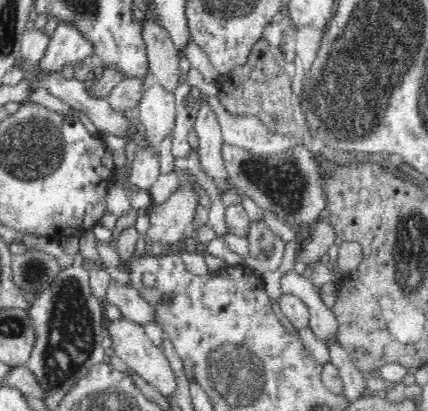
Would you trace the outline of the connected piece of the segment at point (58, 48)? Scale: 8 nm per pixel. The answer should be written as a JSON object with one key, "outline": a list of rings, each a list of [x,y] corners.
{"outline":[[[62,21],[50,36],[48,47],[37,67],[41,73],[58,73],[64,65],[74,65],[88,55],[93,55],[92,42],[75,25]]]}

